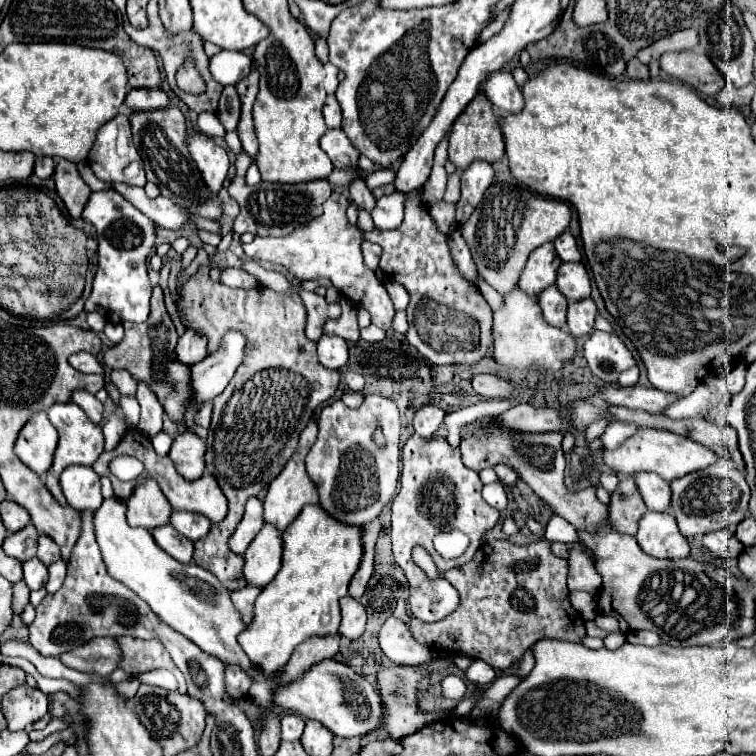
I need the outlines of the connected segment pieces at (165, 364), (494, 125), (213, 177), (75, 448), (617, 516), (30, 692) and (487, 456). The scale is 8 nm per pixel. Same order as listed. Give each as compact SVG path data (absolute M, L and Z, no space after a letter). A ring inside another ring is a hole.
M153 287L153 297L151 297L151 315L145 323L123 323L125 327L125 339L109 347L103 353L103 365L109 369L127 369L135 381L145 381L153 393L157 393L157 399L161 401L165 409L165 391L189 391L189 365L181 365L177 361L177 331L167 315L165 303L163 303L163 291L161 287Z
M477 95L451 127L449 161L459 169L467 169L467 165L471 165L473 161L487 161L493 165L503 155L505 155L505 143L503 143L499 117L495 115L493 105L487 99L483 95Z
M193 133L189 139L189 153L195 159L203 181L207 183L207 187L211 189L211 193L217 193L223 185L223 181L227 179L227 171L229 171L229 157L227 151L219 145L215 145L213 141L205 139L199 133Z
M71 401L53 405L47 411L47 415L49 415L49 421L55 425L55 429L59 431L59 443L57 443L55 457L53 457L53 467L51 467L53 473L59 475L67 465L93 465L95 459L105 449L105 439L103 439L101 425L91 423L89 417Z
M623 477L617 491L611 495L611 503L609 503L609 515L611 515L613 527L621 533L635 535L637 523L645 513L647 513L647 507L637 491L633 477Z
M27 683L11 689L3 697L3 709L9 719L9 729L27 729L33 721L47 713L47 695L41 689L33 689Z
M489 427L487 435L483 437L463 439L459 451L461 451L461 459L465 461L465 465L469 465L469 469L481 471L493 467L495 463L509 465L545 503L551 505L553 511L563 515L577 529L593 531L597 525L603 523L607 505L597 501L595 489L583 489L579 493L569 493L565 489L563 473L561 473L561 467L565 467L565 455L561 451L561 441L563 441L563 433L559 431L529 435L529 433L515 433L507 429Z

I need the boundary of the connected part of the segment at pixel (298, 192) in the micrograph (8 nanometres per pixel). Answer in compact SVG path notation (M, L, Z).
M235 175L229 181L229 195L239 203L241 213L235 219L235 233L253 233L259 237L283 237L299 229L301 225L307 225L313 217L319 217L323 213L323 203L331 195L331 183L327 179L319 181L307 181L297 185L281 185L281 183L257 183L253 187L245 185L243 177Z

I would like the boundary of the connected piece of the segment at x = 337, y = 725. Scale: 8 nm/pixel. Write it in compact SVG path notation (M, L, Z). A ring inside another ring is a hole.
M325 659L311 667L303 679L275 691L275 705L323 723L337 737L365 737L383 725L383 701L361 675L343 663Z

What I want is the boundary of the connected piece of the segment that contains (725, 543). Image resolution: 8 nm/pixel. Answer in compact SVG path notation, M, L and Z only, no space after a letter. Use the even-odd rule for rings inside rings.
M719 529L713 533L705 533L703 547L707 547L713 555L719 555L723 559L737 559L743 551L743 545L737 541L735 533L729 529Z

